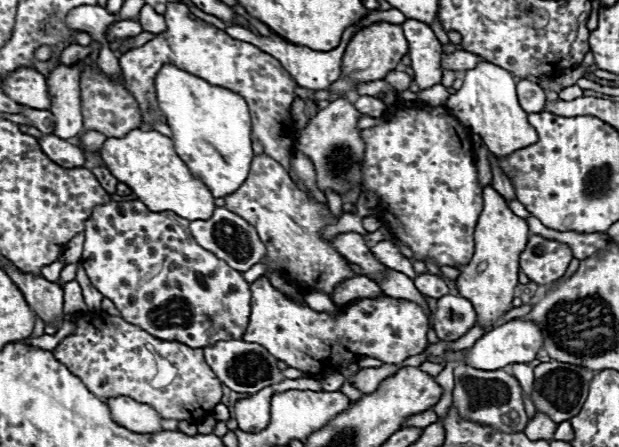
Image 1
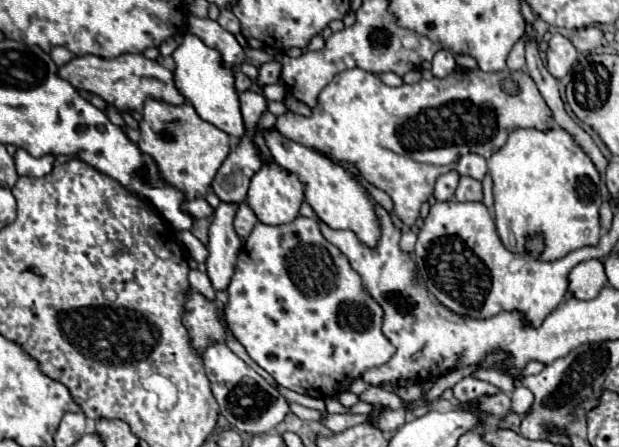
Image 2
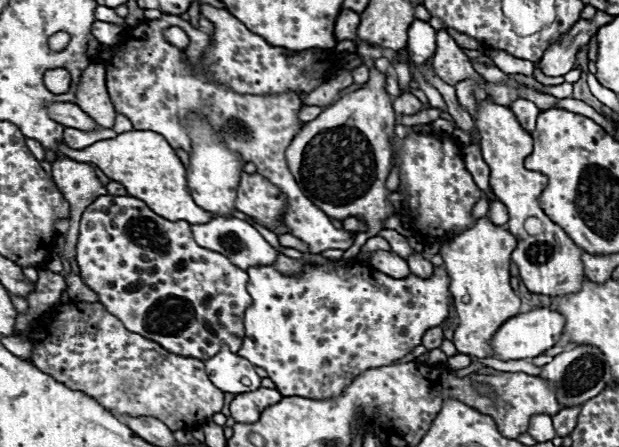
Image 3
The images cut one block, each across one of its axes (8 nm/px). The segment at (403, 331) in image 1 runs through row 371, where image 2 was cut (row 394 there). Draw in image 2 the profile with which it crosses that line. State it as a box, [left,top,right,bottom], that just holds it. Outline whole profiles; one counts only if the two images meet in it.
[224,216,396,398]

